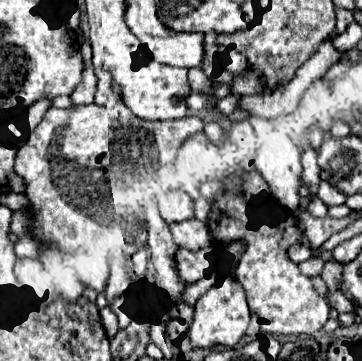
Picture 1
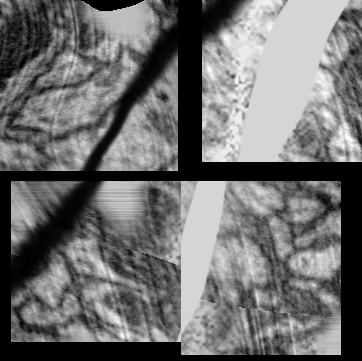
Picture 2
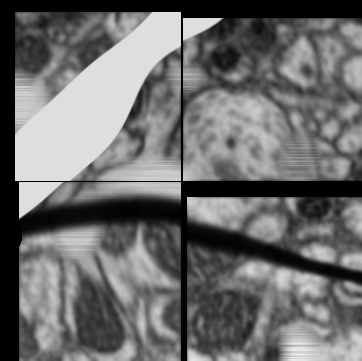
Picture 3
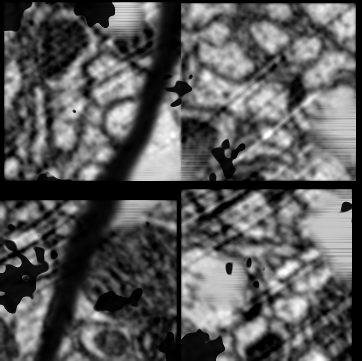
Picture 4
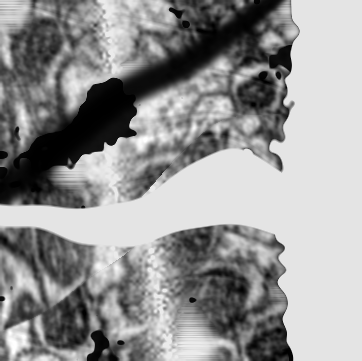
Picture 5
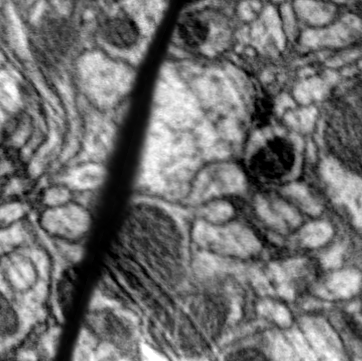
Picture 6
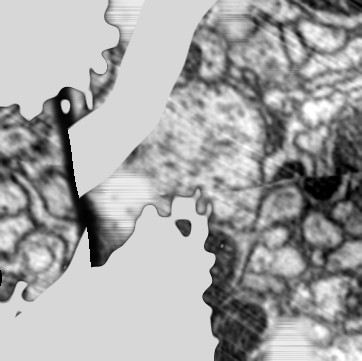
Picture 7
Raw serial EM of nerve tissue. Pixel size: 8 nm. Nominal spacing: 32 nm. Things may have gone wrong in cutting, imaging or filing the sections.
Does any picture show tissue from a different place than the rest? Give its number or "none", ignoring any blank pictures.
1

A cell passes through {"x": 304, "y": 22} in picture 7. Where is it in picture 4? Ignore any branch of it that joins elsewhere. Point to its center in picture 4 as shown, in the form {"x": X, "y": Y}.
{"x": 315, "y": 197}

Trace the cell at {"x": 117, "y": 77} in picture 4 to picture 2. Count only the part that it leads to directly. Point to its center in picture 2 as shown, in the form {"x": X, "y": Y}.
{"x": 68, "y": 71}

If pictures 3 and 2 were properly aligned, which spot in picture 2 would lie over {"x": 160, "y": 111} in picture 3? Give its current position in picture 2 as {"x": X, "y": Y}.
{"x": 104, "y": 85}

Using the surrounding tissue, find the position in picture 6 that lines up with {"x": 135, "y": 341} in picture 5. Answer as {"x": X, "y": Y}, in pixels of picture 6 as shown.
{"x": 107, "y": 312}

